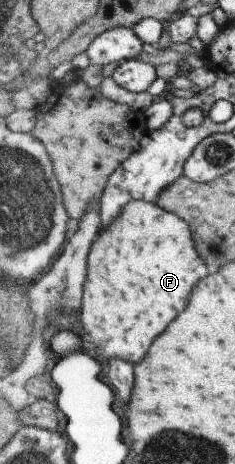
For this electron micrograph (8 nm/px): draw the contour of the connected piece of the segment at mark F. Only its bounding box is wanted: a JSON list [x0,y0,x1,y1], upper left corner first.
[80,199,208,364]

